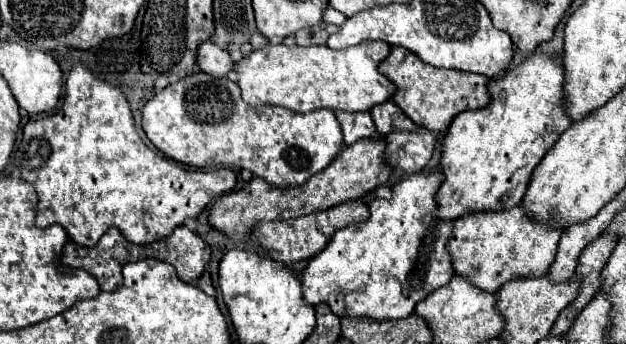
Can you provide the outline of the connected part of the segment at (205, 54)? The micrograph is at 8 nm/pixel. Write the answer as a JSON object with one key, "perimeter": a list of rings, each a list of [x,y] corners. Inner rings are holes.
{"perimeter":[[[203,41],[197,49],[197,65],[201,71],[213,75],[213,77],[225,77],[233,71],[233,61],[229,53],[225,53],[219,45],[213,41]]]}

